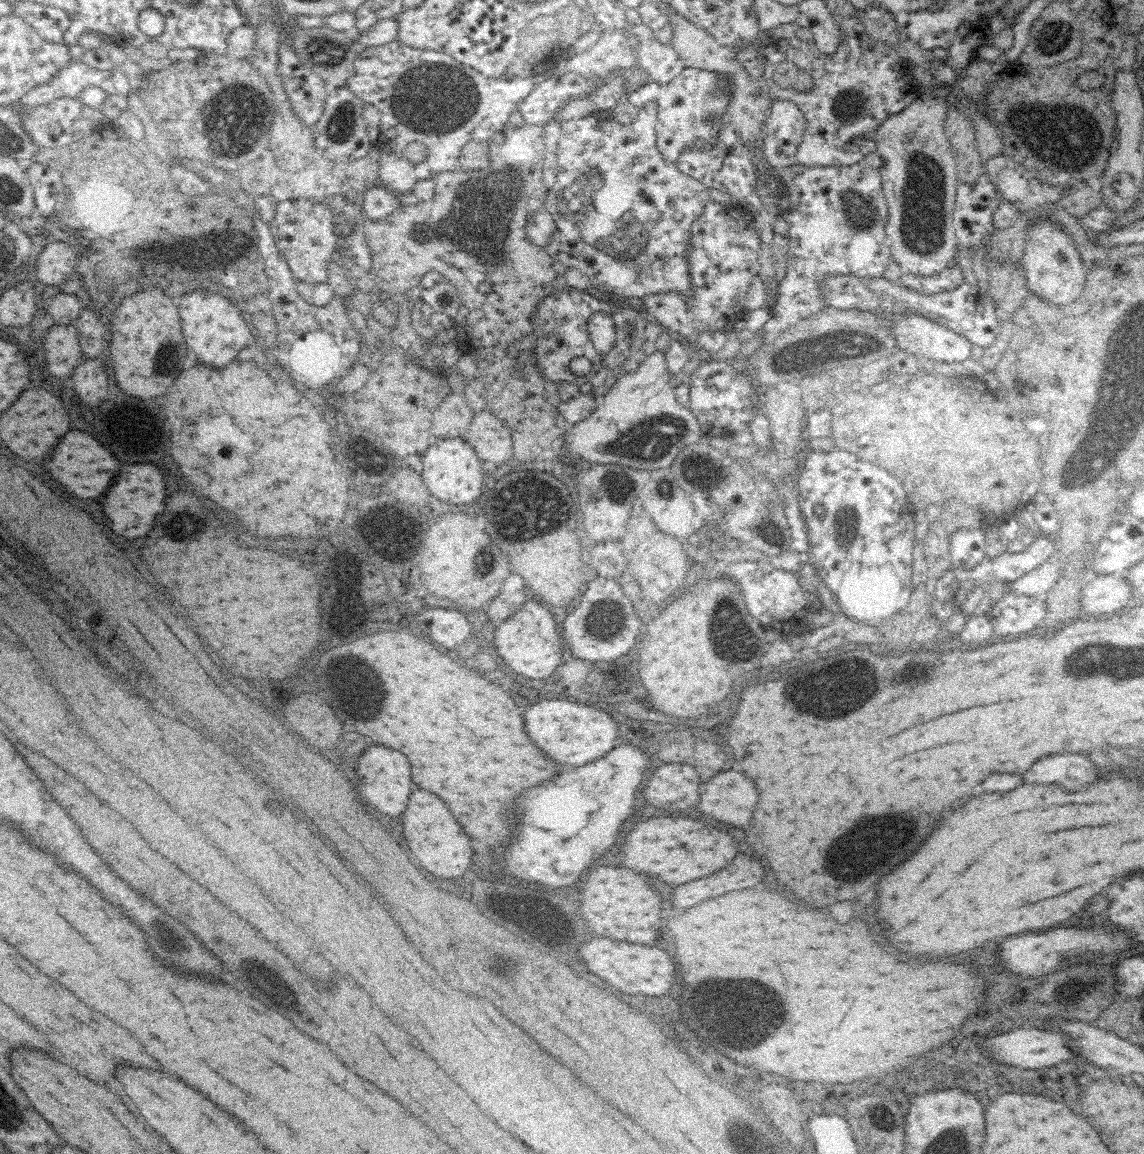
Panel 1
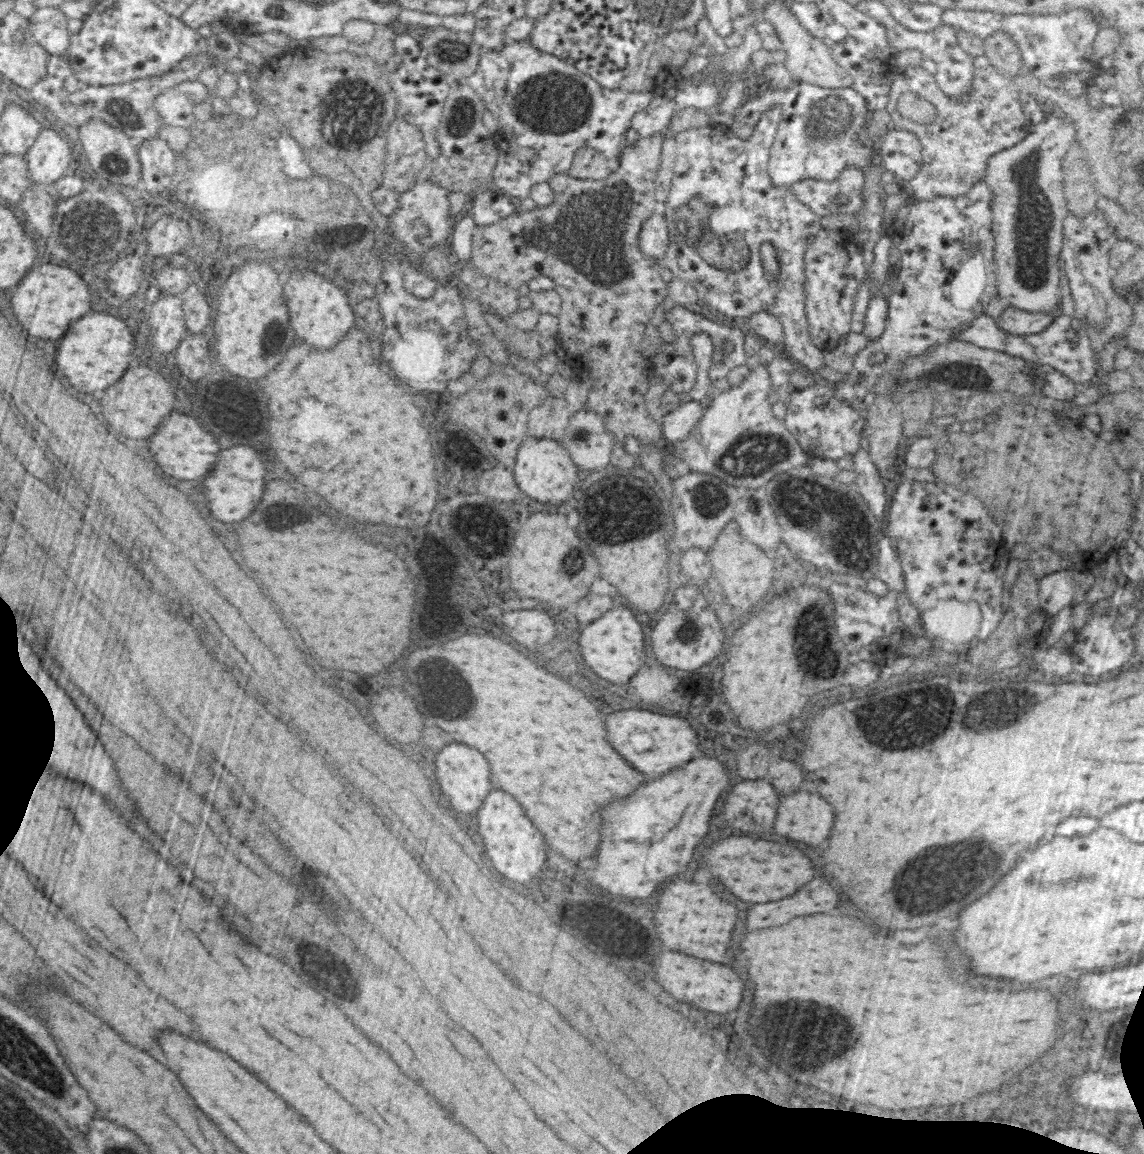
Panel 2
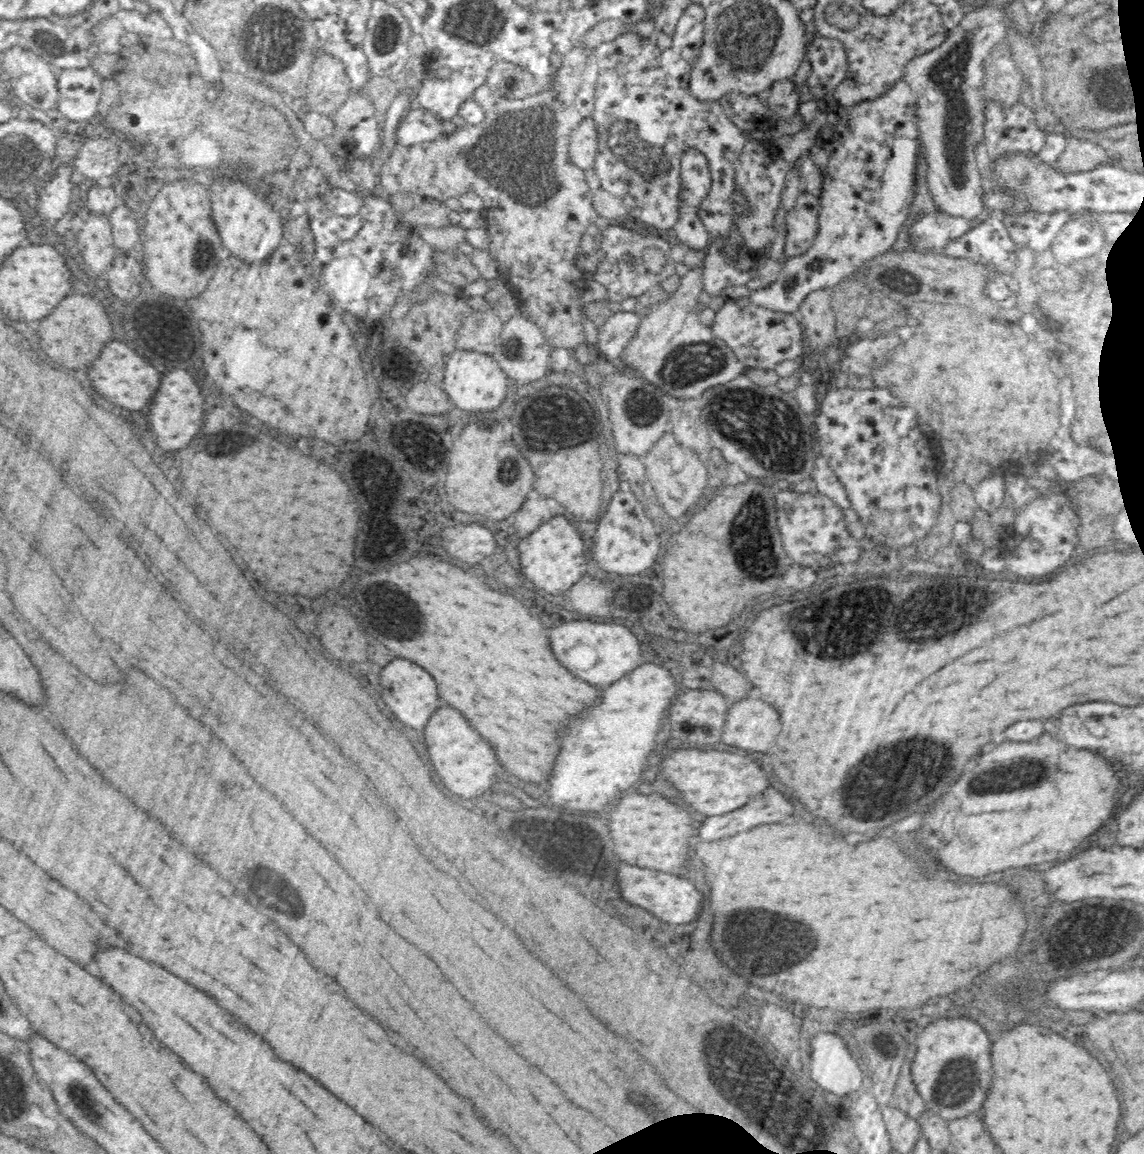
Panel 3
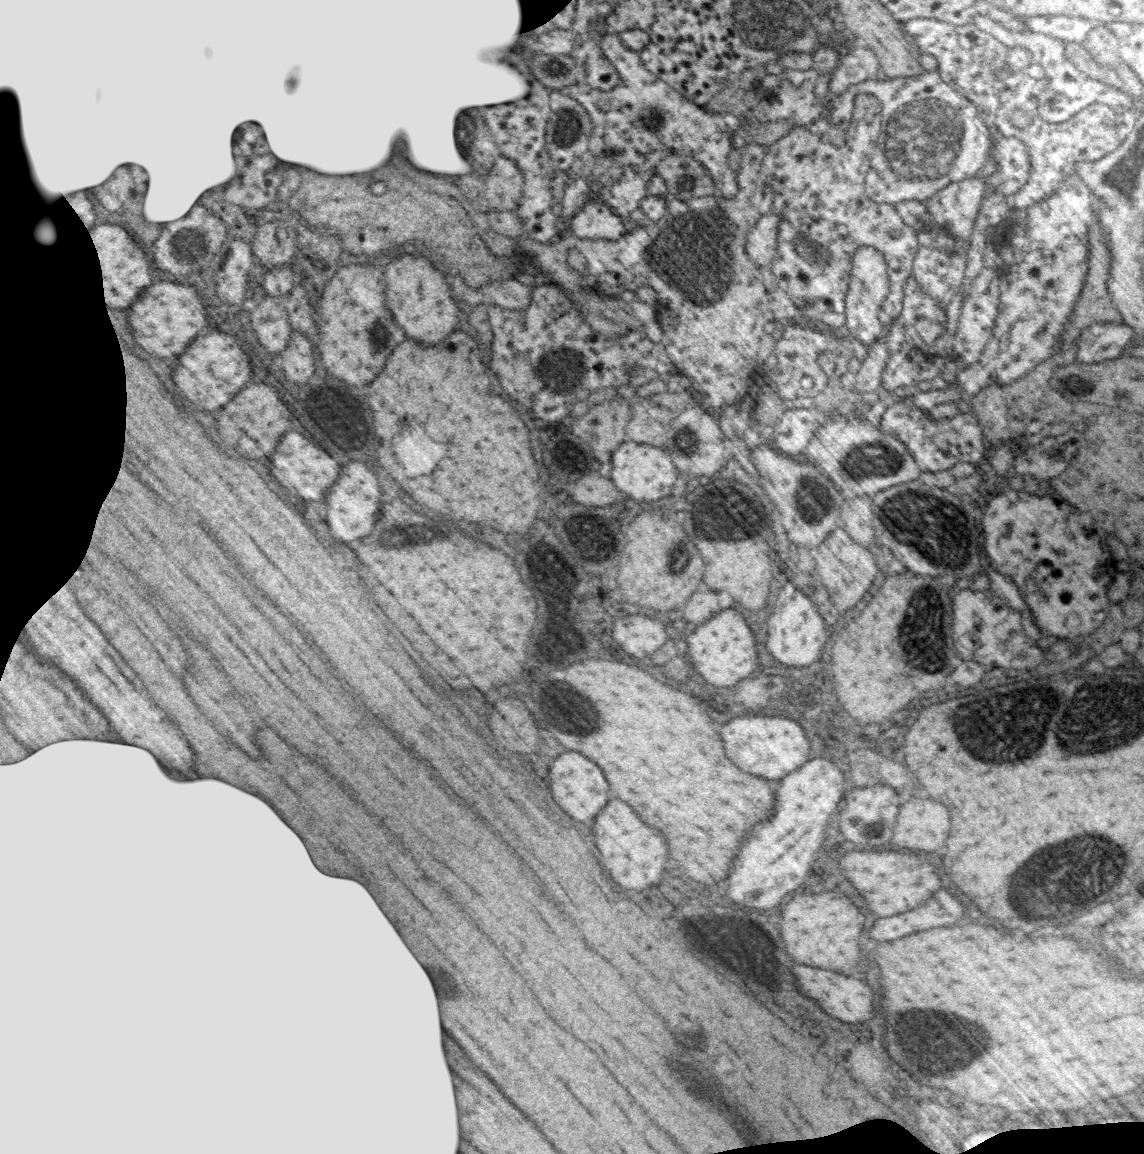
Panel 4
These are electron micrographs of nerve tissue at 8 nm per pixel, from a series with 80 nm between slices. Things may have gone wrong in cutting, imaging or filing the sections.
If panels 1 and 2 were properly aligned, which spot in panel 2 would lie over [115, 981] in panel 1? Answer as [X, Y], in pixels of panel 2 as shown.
[176, 964]

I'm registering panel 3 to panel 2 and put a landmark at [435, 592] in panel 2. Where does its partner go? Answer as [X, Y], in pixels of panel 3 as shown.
[372, 513]

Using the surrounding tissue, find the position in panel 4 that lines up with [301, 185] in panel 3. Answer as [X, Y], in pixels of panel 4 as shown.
[476, 279]

